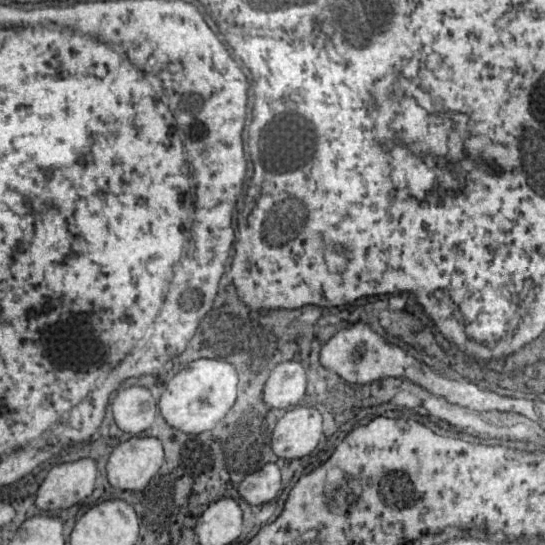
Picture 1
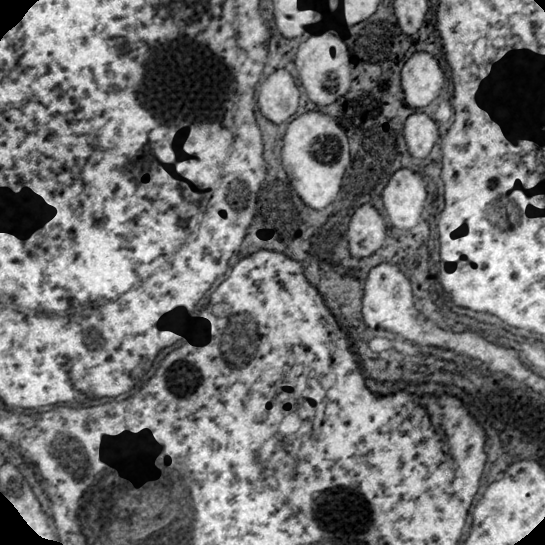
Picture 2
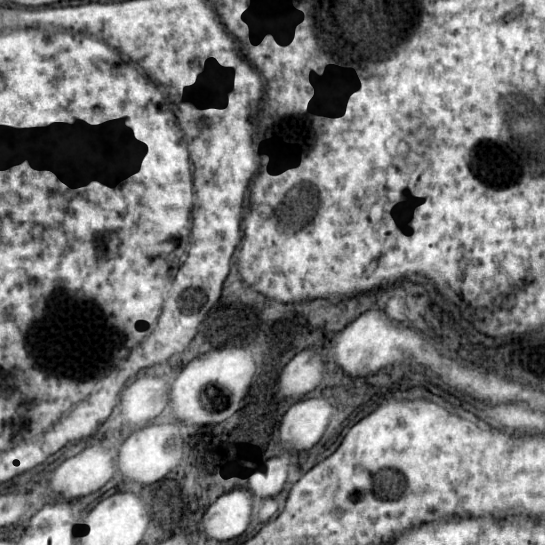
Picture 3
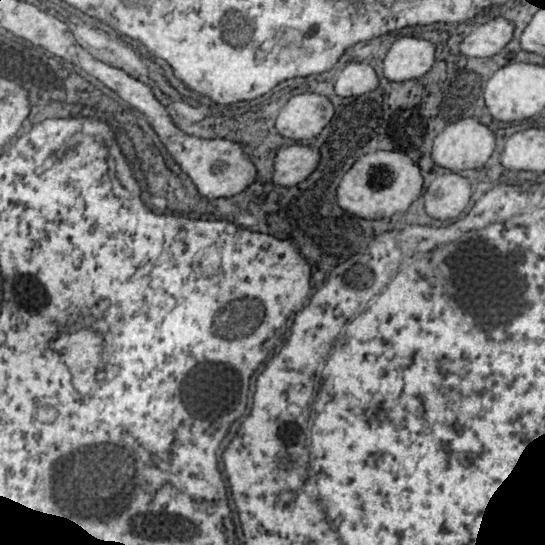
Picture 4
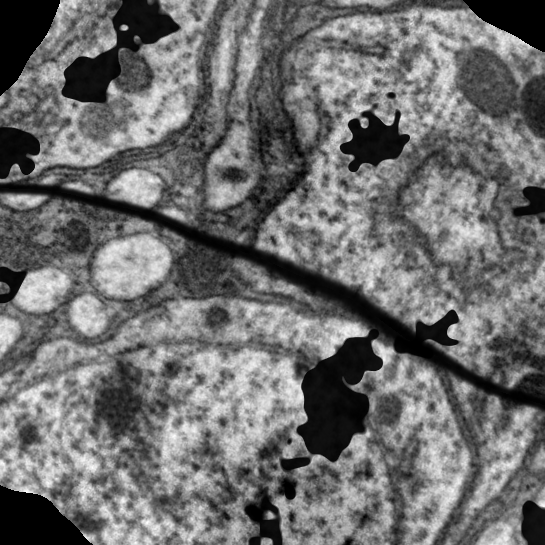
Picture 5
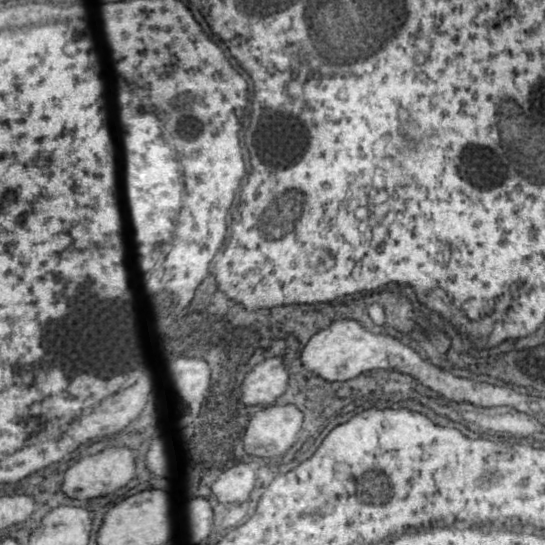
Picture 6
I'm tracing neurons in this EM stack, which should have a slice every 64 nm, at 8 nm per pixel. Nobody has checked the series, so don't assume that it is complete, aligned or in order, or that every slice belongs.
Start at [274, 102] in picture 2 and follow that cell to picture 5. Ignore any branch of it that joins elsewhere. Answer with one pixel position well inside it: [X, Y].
[87, 314]

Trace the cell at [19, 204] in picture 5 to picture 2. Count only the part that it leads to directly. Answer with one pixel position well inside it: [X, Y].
[421, 78]

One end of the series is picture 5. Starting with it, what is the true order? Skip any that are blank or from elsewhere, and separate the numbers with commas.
5, 1, 4, 6, 3, 2

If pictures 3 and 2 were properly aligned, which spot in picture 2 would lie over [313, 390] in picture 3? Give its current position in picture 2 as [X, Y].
[386, 223]

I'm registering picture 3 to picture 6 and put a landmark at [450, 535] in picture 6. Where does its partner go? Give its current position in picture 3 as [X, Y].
[465, 533]

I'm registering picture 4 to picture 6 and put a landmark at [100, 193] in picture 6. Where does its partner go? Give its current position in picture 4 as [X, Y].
[431, 414]

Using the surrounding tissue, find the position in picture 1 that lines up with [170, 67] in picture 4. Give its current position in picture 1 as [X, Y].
[442, 428]

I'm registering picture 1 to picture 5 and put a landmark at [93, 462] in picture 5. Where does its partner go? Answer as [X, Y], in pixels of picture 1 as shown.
[12, 340]

